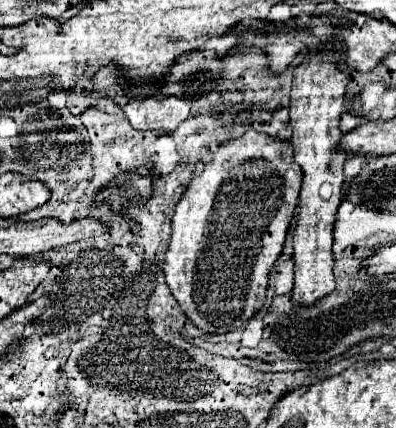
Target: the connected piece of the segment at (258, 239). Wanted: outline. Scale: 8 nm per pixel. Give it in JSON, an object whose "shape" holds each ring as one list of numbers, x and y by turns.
{"shape":[[248,128,238,140,218,146,212,156,214,160,204,164,200,174,194,174,186,194,176,204,168,246,170,250,166,252,164,262,166,284,170,286,182,312,204,332,216,332,218,328,208,316,202,314,220,314,220,326,226,316,238,316,240,328,262,308,266,300,268,274,282,252,302,180,302,170,294,162,292,144,266,138,266,134,256,132,254,128]]}

